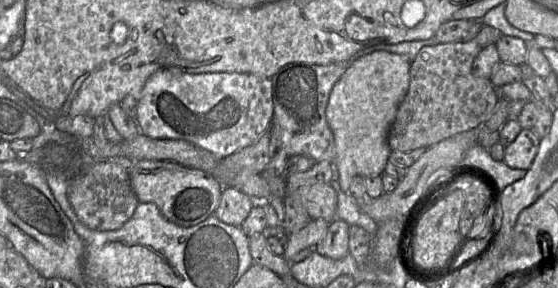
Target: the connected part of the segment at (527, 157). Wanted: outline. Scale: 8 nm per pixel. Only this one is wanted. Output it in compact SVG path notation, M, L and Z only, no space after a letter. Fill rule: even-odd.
M522 129L516 139L504 148L503 162L511 169L528 170L538 153L540 141L531 129Z

